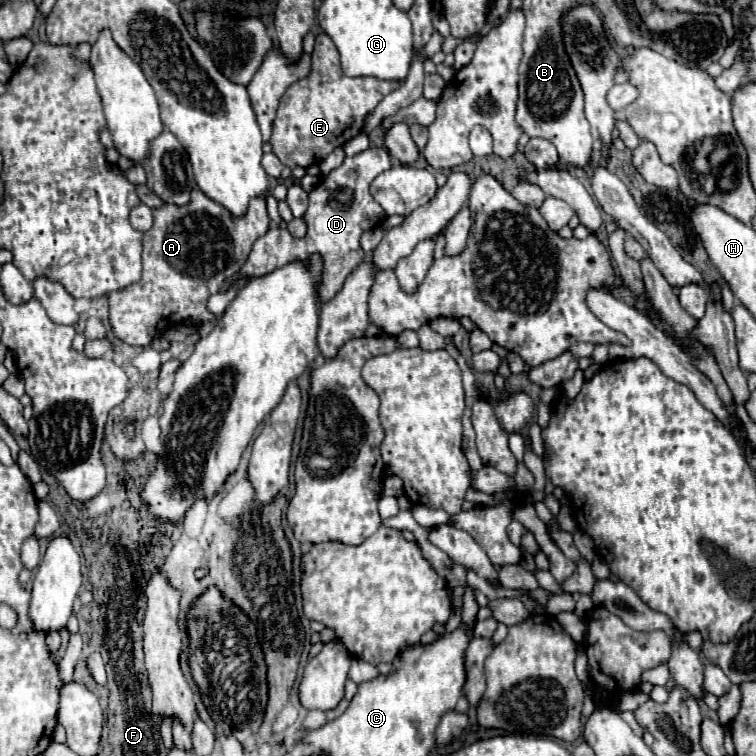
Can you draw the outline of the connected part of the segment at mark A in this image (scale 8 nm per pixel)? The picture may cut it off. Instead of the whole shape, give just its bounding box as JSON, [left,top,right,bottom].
[108,188,270,346]

